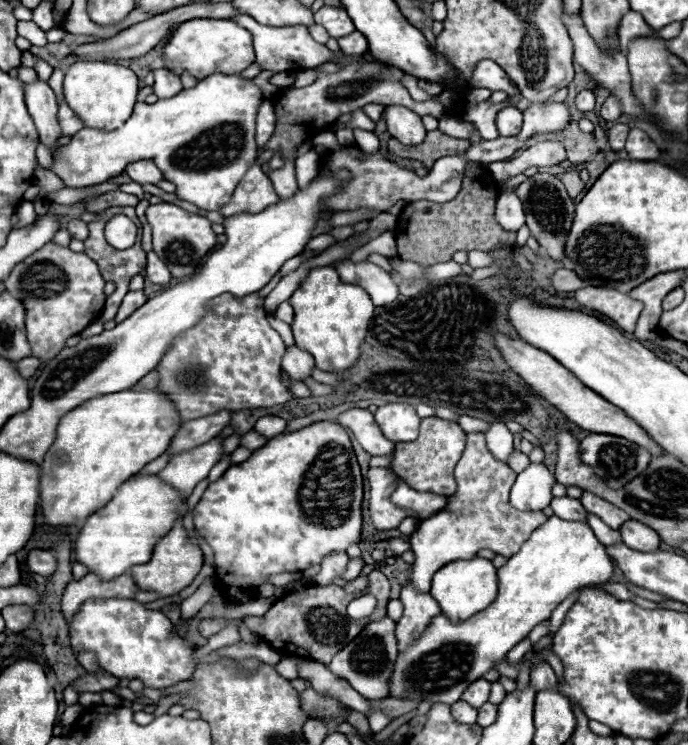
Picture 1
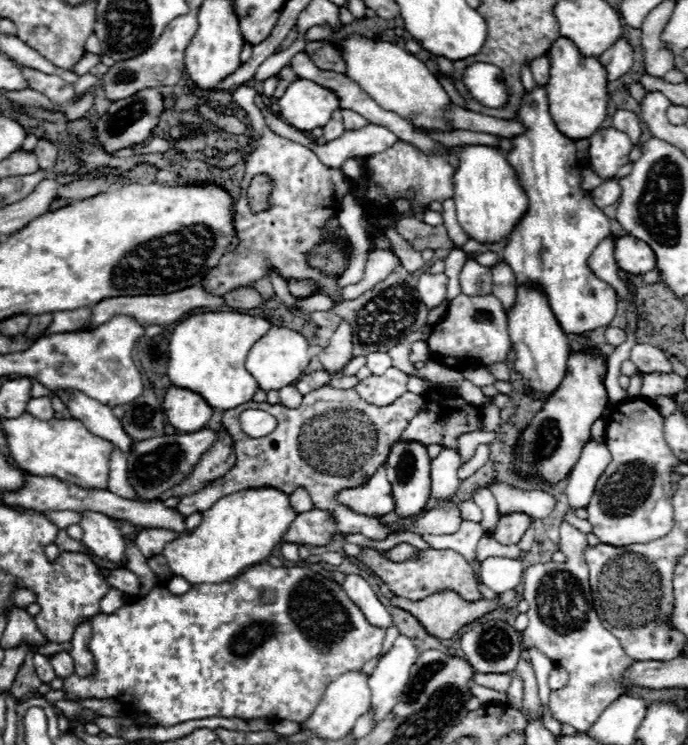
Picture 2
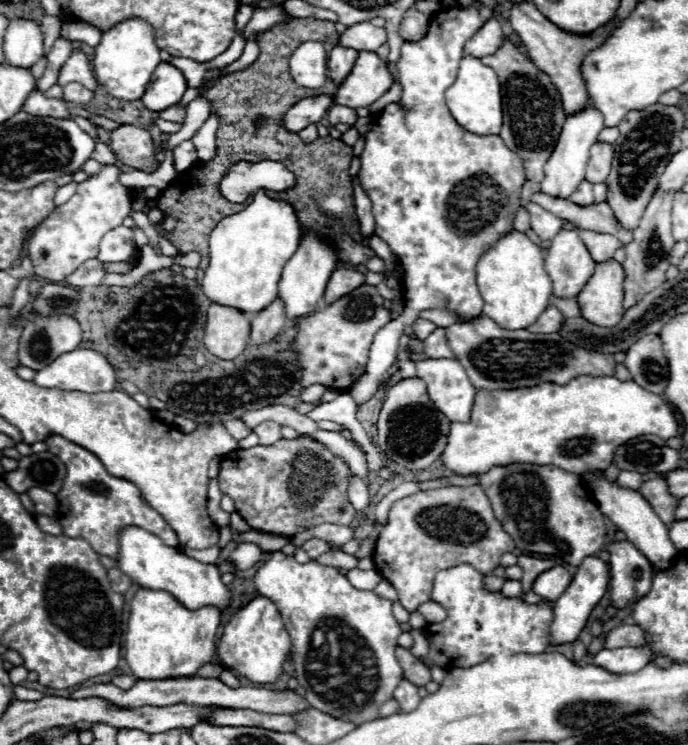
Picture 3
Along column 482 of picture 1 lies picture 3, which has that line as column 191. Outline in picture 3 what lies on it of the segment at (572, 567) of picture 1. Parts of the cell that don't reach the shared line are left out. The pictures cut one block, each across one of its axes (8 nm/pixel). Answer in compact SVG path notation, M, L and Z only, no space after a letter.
M138 588L130 600L130 616L126 628L126 662L142 680L164 680L174 676L194 676L198 668L216 654L216 630L220 626L220 610L204 606L188 610L170 592Z

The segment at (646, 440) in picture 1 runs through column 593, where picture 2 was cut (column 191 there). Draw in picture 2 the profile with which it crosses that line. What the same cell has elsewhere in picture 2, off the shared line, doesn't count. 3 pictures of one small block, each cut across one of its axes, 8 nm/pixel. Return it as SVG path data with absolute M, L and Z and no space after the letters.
M170 386L164 396L164 412L168 416L168 422L176 430L196 432L206 426L214 408L210 408L210 404L202 400L202 396L190 392L188 388Z

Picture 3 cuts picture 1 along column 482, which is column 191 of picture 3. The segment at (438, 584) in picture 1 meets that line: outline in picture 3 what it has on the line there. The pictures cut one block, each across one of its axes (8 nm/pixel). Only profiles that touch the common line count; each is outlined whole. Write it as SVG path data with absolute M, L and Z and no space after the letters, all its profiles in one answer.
M128 526L118 536L118 568L126 572L132 582L140 584L142 588L150 590L166 590L176 600L180 600L186 608L202 608L202 606L216 606L226 608L230 604L230 592L226 584L220 580L220 572L216 564L202 564L194 558L184 556L178 548L166 546L158 536L138 528Z

